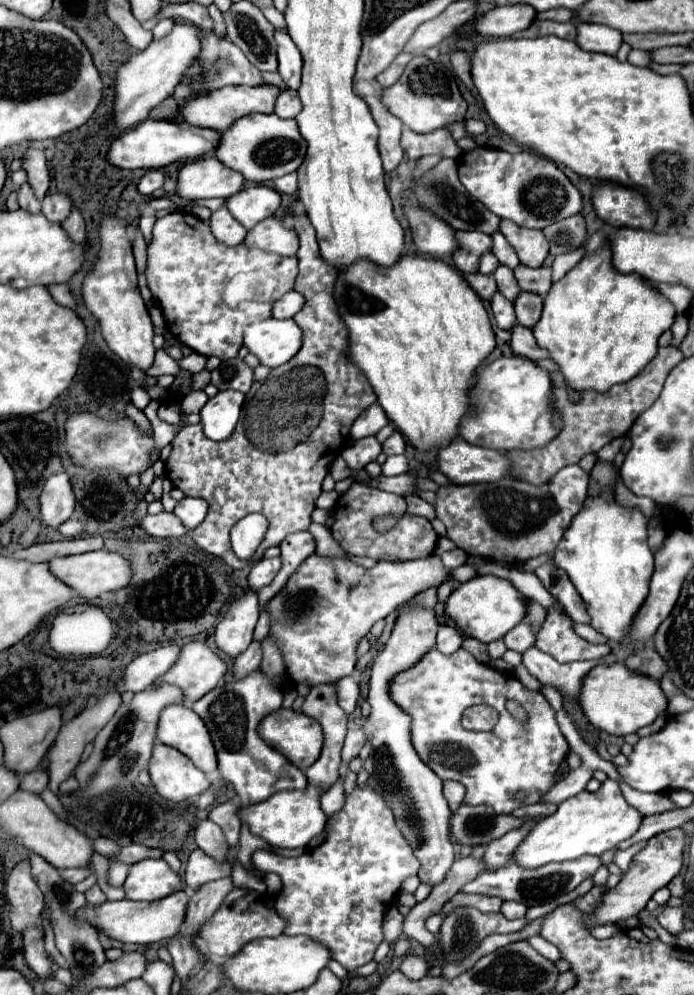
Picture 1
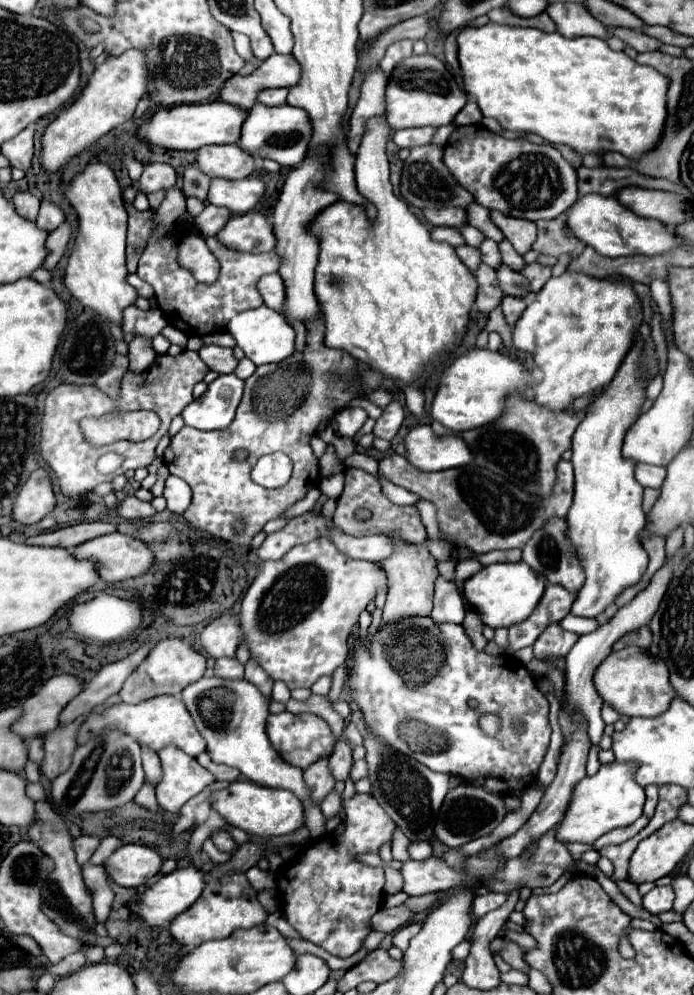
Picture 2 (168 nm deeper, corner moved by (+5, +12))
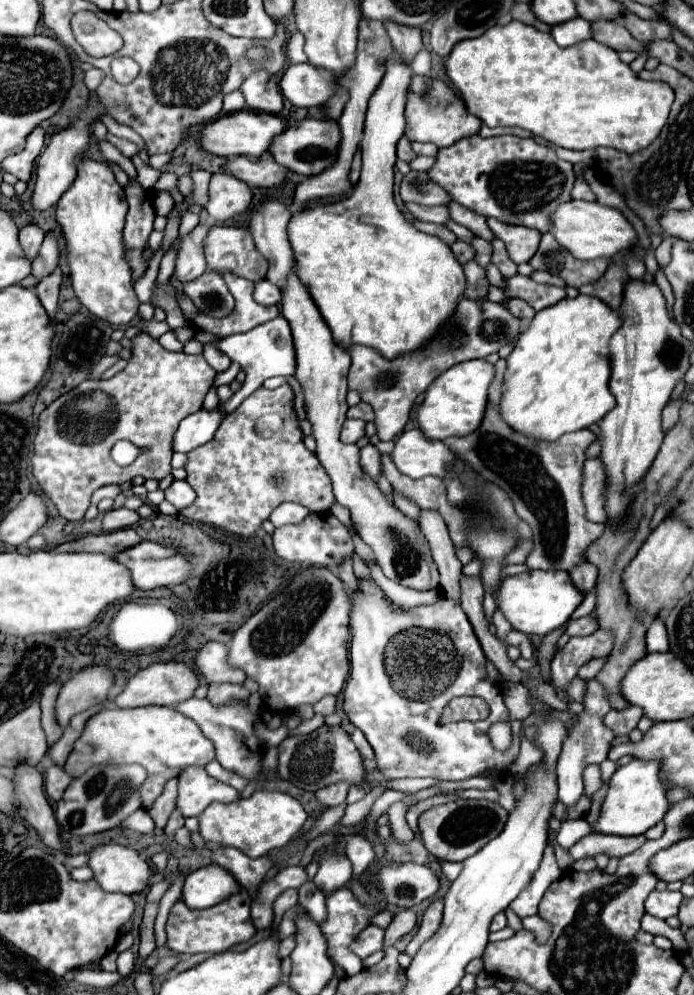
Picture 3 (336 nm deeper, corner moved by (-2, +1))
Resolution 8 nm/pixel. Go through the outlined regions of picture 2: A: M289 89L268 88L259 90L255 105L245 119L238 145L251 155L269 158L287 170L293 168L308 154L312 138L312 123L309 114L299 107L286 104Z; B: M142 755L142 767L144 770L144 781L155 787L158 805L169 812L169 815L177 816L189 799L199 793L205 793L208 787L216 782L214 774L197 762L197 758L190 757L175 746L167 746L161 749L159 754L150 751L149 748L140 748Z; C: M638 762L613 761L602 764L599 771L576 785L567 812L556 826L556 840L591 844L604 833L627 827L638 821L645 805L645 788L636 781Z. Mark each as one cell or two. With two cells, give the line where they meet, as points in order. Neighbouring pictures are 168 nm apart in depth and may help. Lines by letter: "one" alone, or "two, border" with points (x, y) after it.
A: two, border (256, 102), (261, 102), (268, 106), (285, 104)
B: two, border (158, 754), (161, 778), (155, 786)
C: one

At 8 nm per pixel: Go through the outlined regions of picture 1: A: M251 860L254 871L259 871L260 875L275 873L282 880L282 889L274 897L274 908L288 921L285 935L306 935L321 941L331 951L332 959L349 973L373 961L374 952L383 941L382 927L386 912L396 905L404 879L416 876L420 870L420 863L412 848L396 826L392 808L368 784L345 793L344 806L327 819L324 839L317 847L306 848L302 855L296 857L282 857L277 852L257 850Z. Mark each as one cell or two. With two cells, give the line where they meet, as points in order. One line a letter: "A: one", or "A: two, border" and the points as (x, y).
A: one

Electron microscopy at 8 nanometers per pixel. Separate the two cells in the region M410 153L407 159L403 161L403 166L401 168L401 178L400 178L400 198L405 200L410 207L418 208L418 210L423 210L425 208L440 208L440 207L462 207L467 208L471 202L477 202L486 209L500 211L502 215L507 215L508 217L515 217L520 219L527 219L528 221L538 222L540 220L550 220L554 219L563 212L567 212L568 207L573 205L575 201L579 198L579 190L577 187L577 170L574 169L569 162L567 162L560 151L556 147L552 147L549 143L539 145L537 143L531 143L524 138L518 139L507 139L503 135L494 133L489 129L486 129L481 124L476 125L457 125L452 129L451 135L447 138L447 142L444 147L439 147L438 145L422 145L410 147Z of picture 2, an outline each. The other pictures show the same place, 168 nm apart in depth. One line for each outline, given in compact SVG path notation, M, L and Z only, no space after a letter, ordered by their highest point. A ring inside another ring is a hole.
M481 124L454 127L443 148L442 161L448 172L451 172L451 176L455 178L456 184L471 193L474 202L486 209L500 211L502 215L508 217L534 222L554 219L561 213L567 212L568 207L580 196L577 170L564 159L556 147L552 147L550 143L548 145L531 143L524 138L507 139Z
M431 144L410 147L411 154L403 161L401 168L399 196L407 202L408 206L418 208L419 211L425 208L449 206L465 209L471 202L474 202L471 193L456 184L455 178L451 176L451 172L448 172L446 165L443 164L443 148Z

